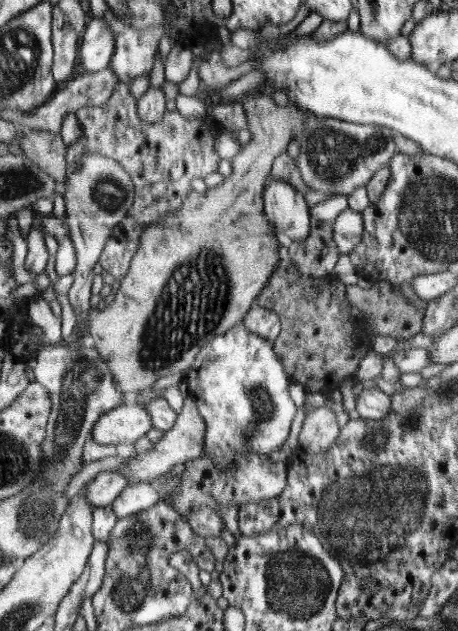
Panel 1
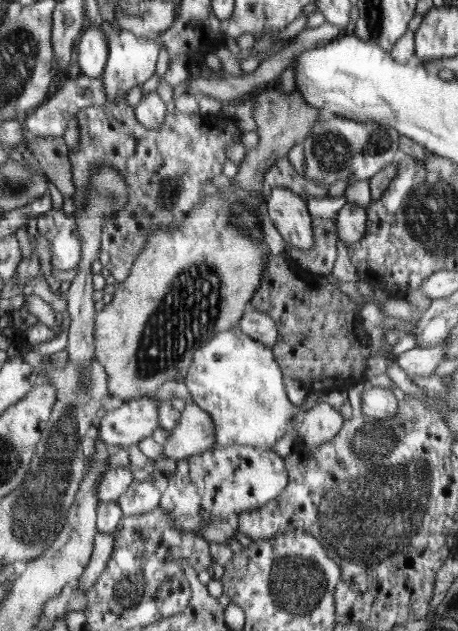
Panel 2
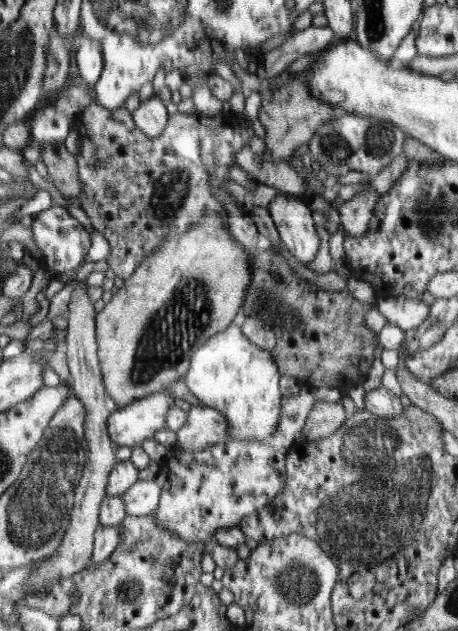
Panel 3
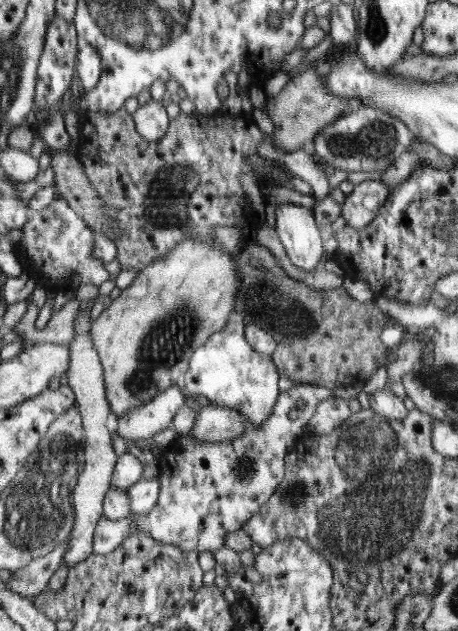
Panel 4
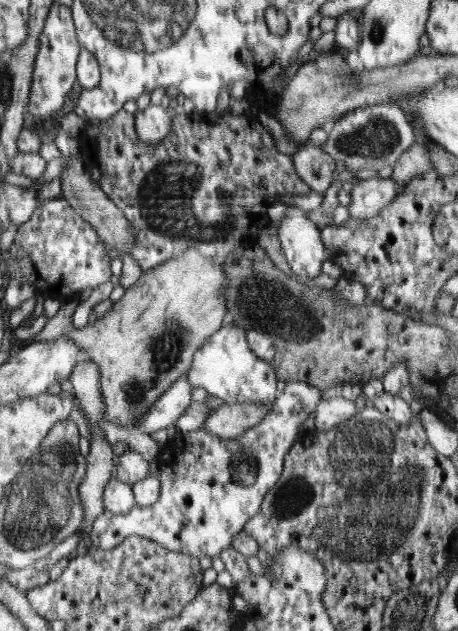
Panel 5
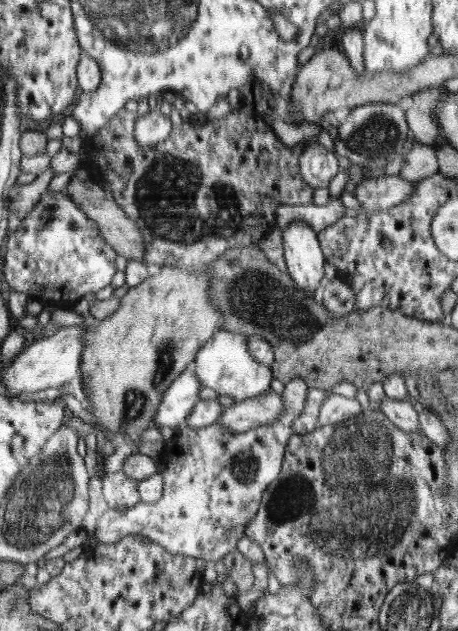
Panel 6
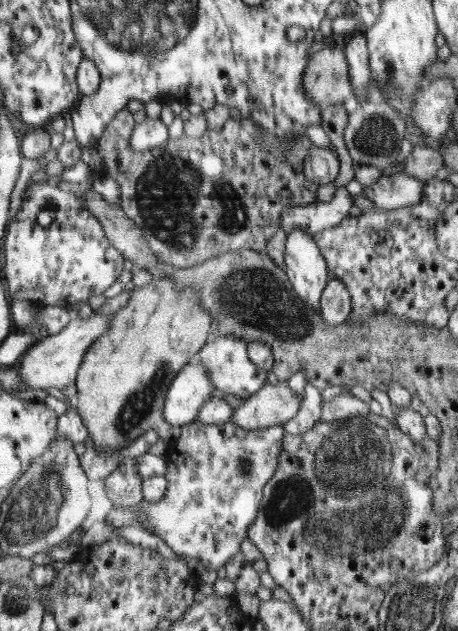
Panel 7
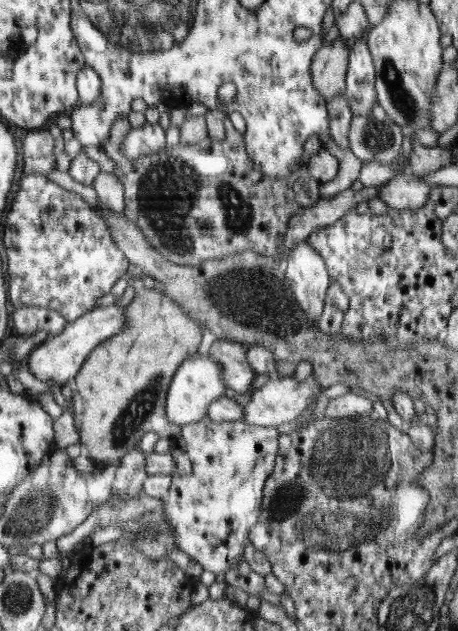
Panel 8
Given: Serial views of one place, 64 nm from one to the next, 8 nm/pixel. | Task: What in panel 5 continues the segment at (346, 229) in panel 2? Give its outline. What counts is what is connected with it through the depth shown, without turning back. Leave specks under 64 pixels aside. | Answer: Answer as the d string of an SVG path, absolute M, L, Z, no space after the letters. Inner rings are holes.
M390 177L355 181L348 206L350 217L364 220L376 216L379 210L382 210L401 193L403 187L404 184Z

